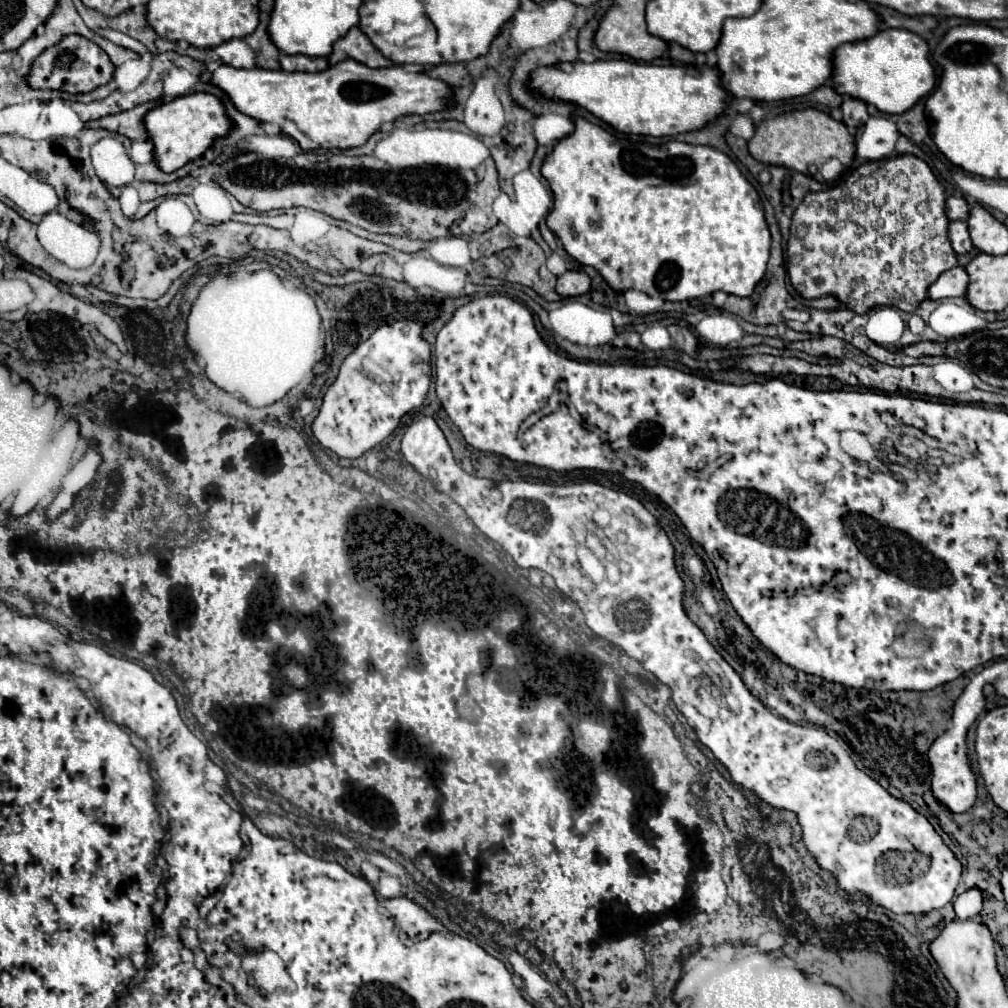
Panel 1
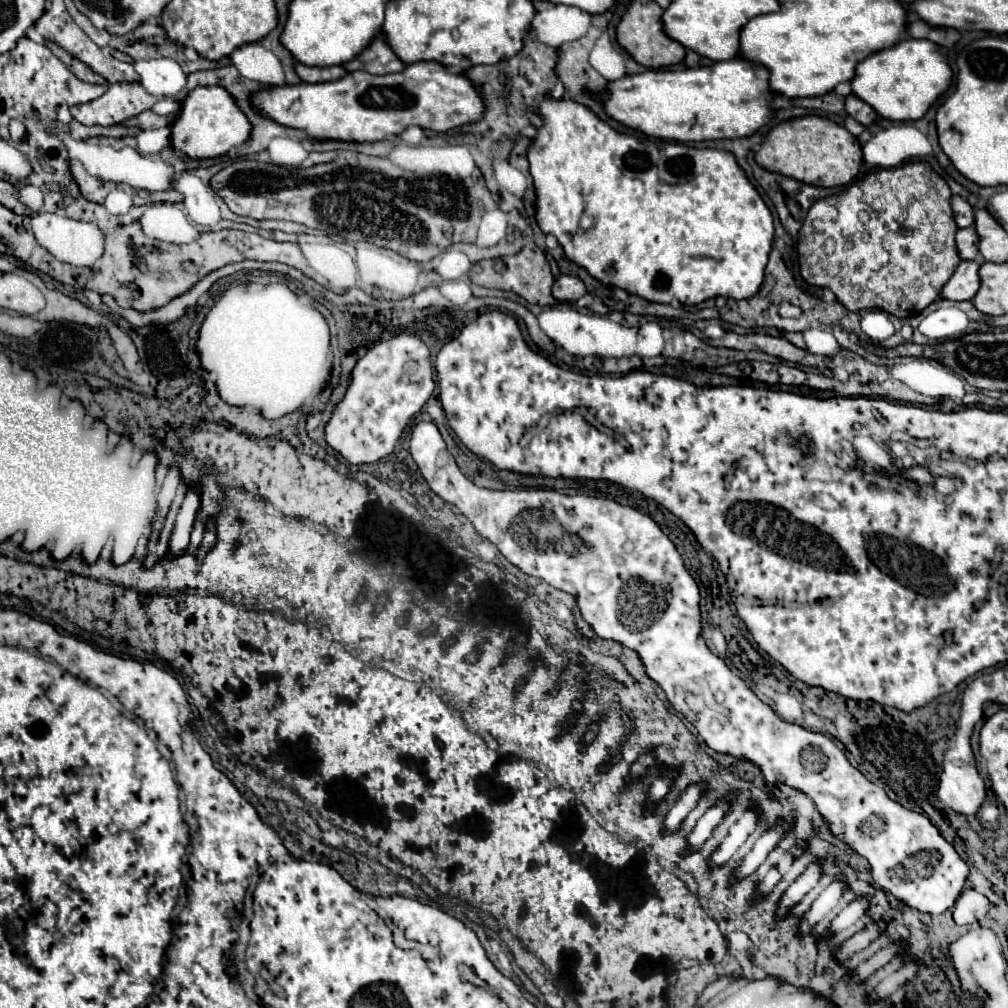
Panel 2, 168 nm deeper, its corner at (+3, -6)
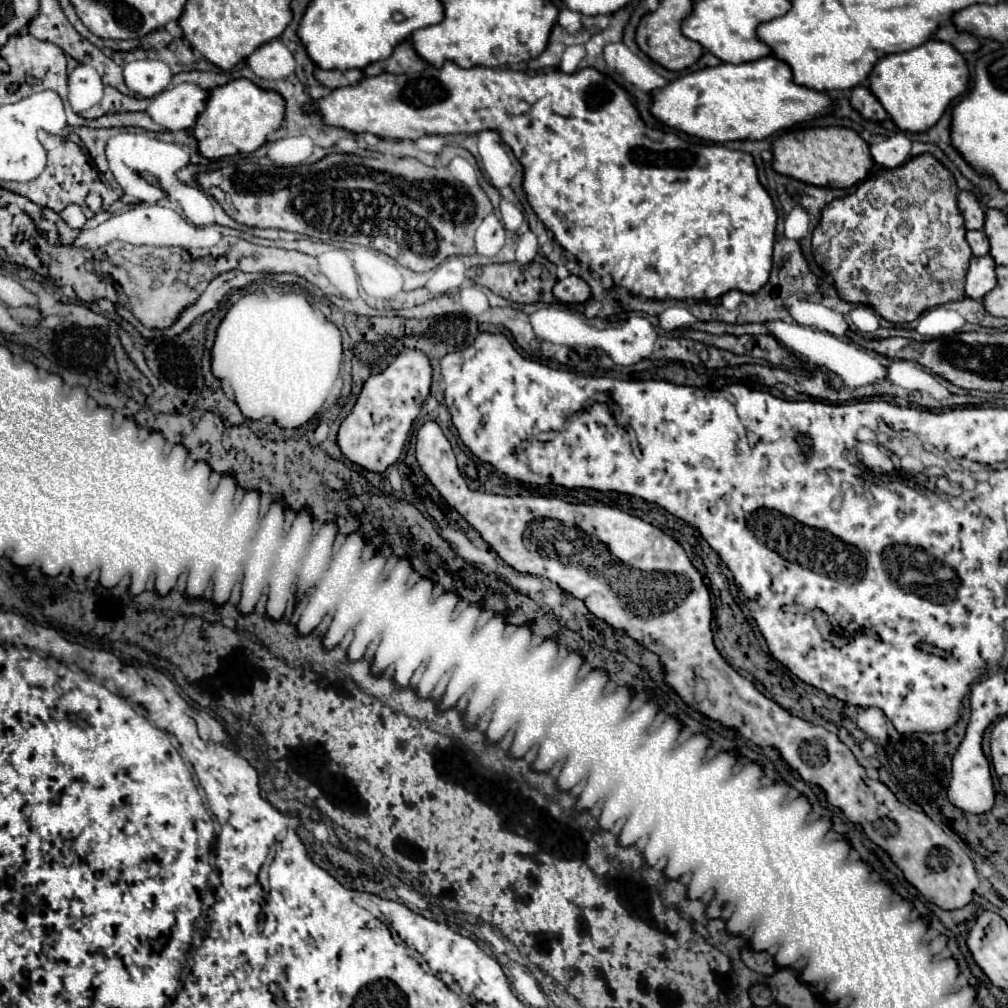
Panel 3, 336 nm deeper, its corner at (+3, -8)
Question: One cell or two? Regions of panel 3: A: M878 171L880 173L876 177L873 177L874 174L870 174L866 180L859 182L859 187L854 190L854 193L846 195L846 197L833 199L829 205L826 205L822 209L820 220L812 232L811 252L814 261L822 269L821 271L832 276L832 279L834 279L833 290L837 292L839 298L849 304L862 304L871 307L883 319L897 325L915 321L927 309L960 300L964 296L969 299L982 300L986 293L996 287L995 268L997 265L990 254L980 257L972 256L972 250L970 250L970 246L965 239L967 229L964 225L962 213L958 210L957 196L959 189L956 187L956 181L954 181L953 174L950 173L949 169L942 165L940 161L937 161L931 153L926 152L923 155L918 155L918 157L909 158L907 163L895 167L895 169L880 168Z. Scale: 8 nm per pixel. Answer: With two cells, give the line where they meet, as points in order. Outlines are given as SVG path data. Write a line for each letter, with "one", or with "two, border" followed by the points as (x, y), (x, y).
A: two, border (973, 256), (969, 260), (965, 272), (963, 285), (963, 293), (965, 295)

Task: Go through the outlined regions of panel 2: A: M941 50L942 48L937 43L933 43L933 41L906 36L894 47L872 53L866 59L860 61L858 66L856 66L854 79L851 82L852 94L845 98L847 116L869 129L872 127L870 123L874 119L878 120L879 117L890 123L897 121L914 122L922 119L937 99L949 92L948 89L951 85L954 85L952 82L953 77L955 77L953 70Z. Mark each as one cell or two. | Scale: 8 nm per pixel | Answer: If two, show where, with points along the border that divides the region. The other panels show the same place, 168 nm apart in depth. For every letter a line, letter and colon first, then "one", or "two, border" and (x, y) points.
A: two, border (852, 94), (856, 94), (864, 100), (879, 116)

